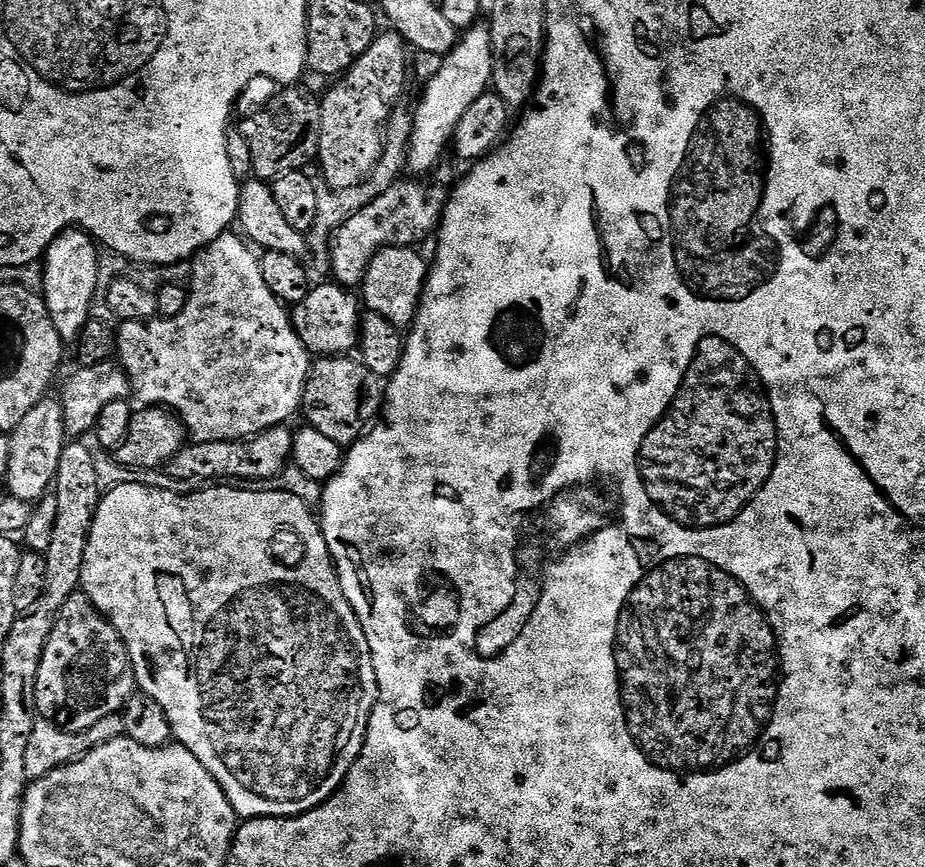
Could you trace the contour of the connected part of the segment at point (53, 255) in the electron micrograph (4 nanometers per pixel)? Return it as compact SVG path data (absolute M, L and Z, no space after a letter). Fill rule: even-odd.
M77 226L54 238L54 242L42 257L42 295L50 310L50 318L54 318L54 326L65 342L75 341L82 326L86 326L91 317L92 303L99 289L96 287L100 284L100 255L102 252L96 241L83 228Z

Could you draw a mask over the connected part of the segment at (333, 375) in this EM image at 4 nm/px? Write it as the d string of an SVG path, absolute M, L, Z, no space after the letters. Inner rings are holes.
M345 354L317 359L304 388L302 405L302 416L308 419L305 421L311 428L345 446L358 443L365 432L377 423L386 395L385 381L368 369L360 358L352 358Z

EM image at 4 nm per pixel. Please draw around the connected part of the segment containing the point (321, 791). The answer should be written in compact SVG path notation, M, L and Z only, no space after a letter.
M120 484L117 488L110 489L109 492L107 489L103 493L96 511L86 546L86 558L80 575L82 590L88 595L92 605L112 623L114 630L118 630L118 634L124 639L124 645L132 659L131 667L136 675L139 691L150 694L150 698L154 698L158 702L158 706L162 706L162 710L172 727L175 743L180 744L186 750L190 750L190 754L194 754L194 758L198 758L198 762L202 762L202 766L206 766L206 770L210 770L210 774L222 786L230 806L234 806L237 817L283 816L287 818L301 816L302 813L314 810L320 804L326 803L330 797L336 795L336 791L343 784L344 779L348 777L348 771L352 769L354 762L360 757L360 752L364 749L364 739L368 737L368 723L376 705L376 697L380 694L380 687L374 674L374 662L370 654L370 646L366 642L366 634L342 590L340 579L336 573L336 565L332 562L332 555L326 546L326 538L320 528L319 521L314 515L313 509L302 502L302 498L294 498L294 494L277 491L253 492L248 486L204 486L199 490L185 492L188 493L183 496L180 492L167 492L164 488L151 488L148 484Z

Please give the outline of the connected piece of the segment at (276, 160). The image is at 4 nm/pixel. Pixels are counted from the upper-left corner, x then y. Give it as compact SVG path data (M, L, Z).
M288 86L277 91L280 93L253 118L252 125L246 128L252 170L263 181L271 182L291 172L307 169L307 164L311 160L313 163L320 155L321 101L302 89L300 86Z

